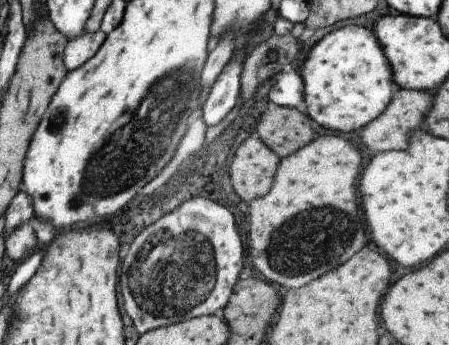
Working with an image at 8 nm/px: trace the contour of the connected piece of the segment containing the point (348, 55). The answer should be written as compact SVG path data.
M353 24L317 40L297 72L302 81L301 110L313 123L339 133L355 131L375 119L398 88L371 29Z

